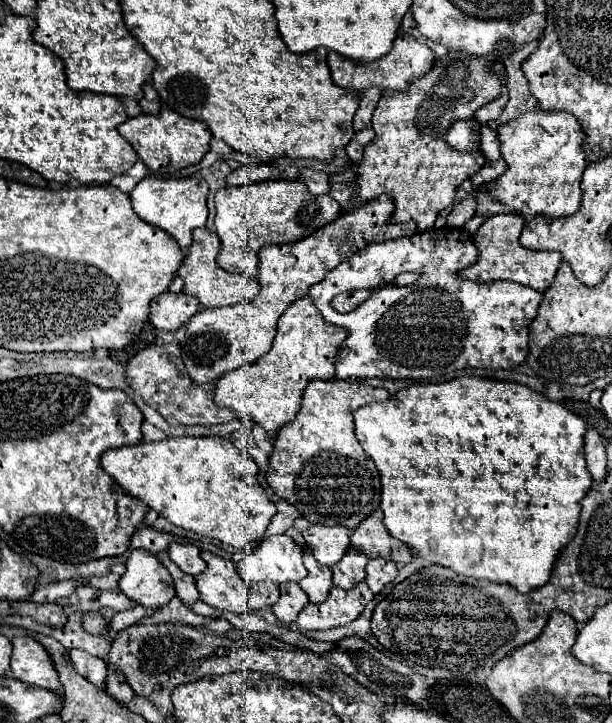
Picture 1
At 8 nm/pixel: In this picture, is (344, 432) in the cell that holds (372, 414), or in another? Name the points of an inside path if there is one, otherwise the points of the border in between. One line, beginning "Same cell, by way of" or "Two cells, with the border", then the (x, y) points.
Two cells, with the border (374, 461), (360, 446), (360, 441), (355, 433), (354, 413), (362, 408), (362, 406), (367, 406), (375, 401), (386, 401), (389, 400), (389, 397)

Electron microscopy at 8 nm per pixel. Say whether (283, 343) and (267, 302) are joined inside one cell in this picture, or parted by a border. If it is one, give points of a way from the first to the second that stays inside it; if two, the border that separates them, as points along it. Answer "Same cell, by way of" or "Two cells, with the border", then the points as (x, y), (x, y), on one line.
Two cells, with the border (250, 364), (256, 363), (256, 360), (259, 360), (270, 351), (272, 342), (276, 337), (278, 320), (288, 309), (288, 306), (307, 295)

